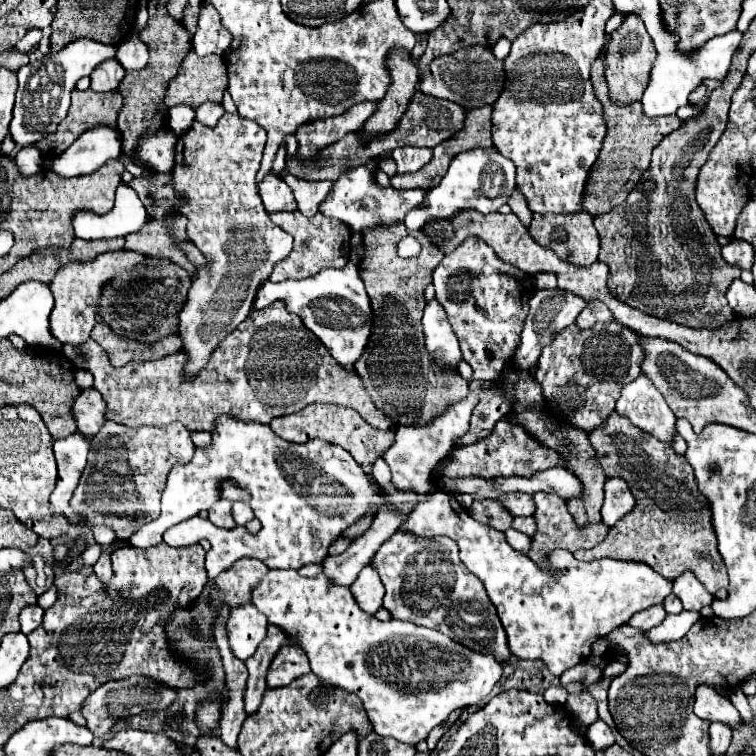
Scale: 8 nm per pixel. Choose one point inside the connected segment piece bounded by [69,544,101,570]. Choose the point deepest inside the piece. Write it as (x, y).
(91, 555)

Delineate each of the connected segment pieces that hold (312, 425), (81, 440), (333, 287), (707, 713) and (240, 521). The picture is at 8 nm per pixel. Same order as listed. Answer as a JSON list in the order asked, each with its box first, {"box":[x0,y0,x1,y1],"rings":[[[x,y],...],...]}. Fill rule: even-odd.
[{"box":[271,402,395,466],"rings":[[[321,402],[321,404],[309,404],[307,408],[299,410],[297,414],[287,414],[281,418],[275,418],[271,422],[271,428],[275,434],[279,434],[281,438],[289,440],[289,442],[307,442],[313,438],[321,438],[327,440],[331,444],[337,444],[341,448],[345,448],[359,466],[371,466],[375,462],[377,456],[381,456],[395,440],[395,430],[375,430],[371,428],[357,412],[353,412],[351,408],[339,406],[339,404],[329,404],[329,402]]]},{"box":[49,432,89,526],"rings":[[[79,432],[69,434],[67,438],[53,442],[53,452],[57,463],[58,480],[51,498],[49,498],[49,512],[53,516],[63,516],[71,526],[89,526],[81,512],[73,512],[69,500],[79,484],[83,468],[87,464],[89,454],[89,440]]]},{"box":[253,262,371,368],"rings":[[[353,262],[345,268],[325,268],[319,274],[305,280],[285,280],[279,284],[265,282],[255,298],[253,308],[265,308],[277,300],[285,300],[287,310],[295,312],[303,324],[329,348],[331,356],[345,368],[353,368],[355,360],[361,356],[369,334],[371,334],[371,306],[365,294],[363,280],[357,274]]]},{"box":[695,686,741,728],"rings":[[[697,686],[695,692],[695,714],[699,718],[705,718],[709,722],[725,722],[731,728],[739,728],[741,726],[741,716],[739,712],[733,708],[729,698],[723,698],[721,694],[717,694],[717,690],[709,688],[709,686]]]},{"box":[233,502,253,526],"rings":[[[235,502],[233,504],[233,518],[237,526],[245,526],[249,520],[253,520],[253,510],[247,502]]]}]

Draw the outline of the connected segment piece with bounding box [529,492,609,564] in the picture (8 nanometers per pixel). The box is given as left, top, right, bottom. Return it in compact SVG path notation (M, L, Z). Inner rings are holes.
M537 492L533 496L535 504L537 504L537 512L535 512L535 520L537 520L537 534L531 540L531 556L533 560L541 560L541 564L545 564L545 556L549 556L549 552L561 548L561 550L581 550L581 548L593 548L597 544L601 544L607 536L607 526L603 522L597 524L587 524L585 528L577 528L577 522L573 520L573 516L567 510L565 500L561 500L555 494L547 494L547 492Z

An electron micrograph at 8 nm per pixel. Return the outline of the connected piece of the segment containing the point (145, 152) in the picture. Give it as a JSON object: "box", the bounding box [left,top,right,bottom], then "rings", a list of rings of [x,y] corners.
{"box":[141,128,177,172],"rings":[[[163,128],[157,134],[145,136],[141,140],[141,160],[153,172],[171,172],[175,144],[177,144],[177,136],[171,128]]]}

